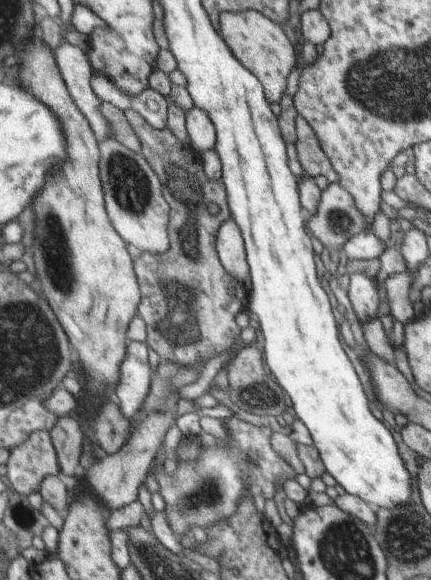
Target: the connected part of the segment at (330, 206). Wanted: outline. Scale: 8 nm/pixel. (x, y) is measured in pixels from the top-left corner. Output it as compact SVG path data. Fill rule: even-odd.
M334 182L321 191L315 212L307 220L307 227L322 244L324 254L330 254L336 259L338 257L337 249L340 249L347 239L364 231L368 225L362 214L356 209L352 197Z

